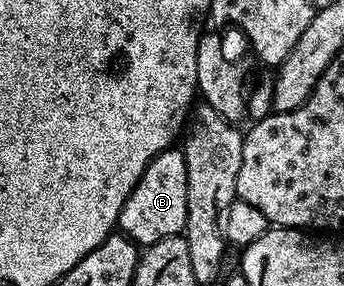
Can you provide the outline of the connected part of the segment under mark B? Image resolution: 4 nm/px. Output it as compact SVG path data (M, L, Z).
M170 148L147 164L143 176L135 184L131 196L123 204L117 217L120 233L136 242L138 247L154 246L164 238L178 237L185 229L187 220L187 164L185 151Z

